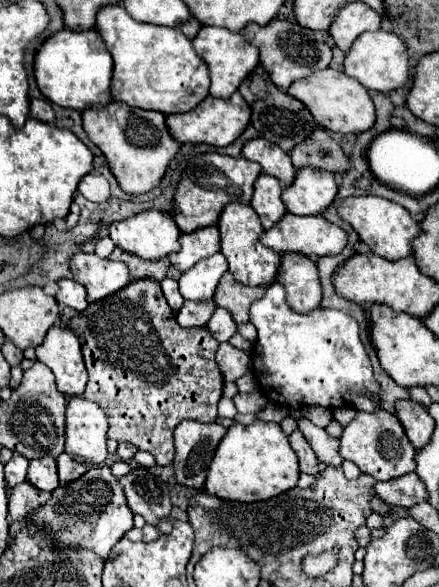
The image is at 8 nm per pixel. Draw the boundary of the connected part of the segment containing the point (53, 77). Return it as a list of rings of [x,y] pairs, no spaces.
[[[63,28],[43,42],[35,56],[35,80],[47,100],[73,110],[105,108],[111,102],[113,58],[97,30],[73,32]]]

